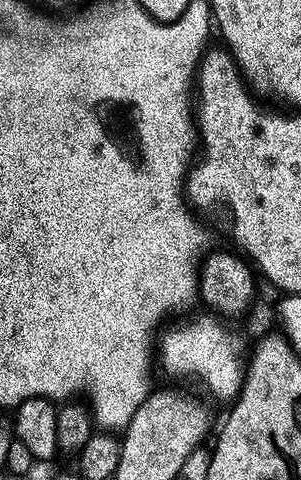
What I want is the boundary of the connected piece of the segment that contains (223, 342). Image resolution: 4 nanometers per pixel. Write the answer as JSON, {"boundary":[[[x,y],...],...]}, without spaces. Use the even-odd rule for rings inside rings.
{"boundary":[[[211,314],[204,315],[197,317],[196,320],[187,320],[176,328],[168,327],[158,341],[157,360],[158,363],[159,360],[163,363],[163,368],[169,375],[192,376],[207,387],[209,395],[231,402],[243,389],[245,375],[243,340],[237,333],[230,332],[222,319]]]}

